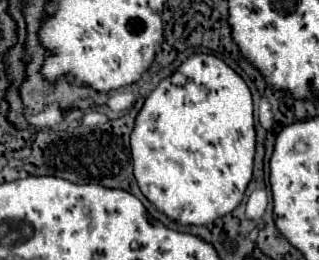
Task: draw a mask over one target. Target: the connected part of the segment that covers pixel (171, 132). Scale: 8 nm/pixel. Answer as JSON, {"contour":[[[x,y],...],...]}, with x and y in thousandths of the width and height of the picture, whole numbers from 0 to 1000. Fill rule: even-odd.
{"contour":[[[611,204],[599,219],[586,219],[561,265],[561,281],[574,281],[586,296],[580,327],[542,327],[536,304],[511,304],[480,350],[473,365],[455,381],[448,419],[436,427],[429,458],[423,458],[423,488],[411,512],[411,600],[417,627],[417,665],[448,750],[505,812],[517,819],[530,842],[555,850],[561,865],[649,865],[655,850],[674,850],[680,835],[705,835],[718,827],[762,765],[768,727],[793,681],[793,604],[799,604],[799,473],[793,473],[793,365],[774,335],[774,319],[693,227],[680,227],[674,212],[643,212],[643,204]]]}

